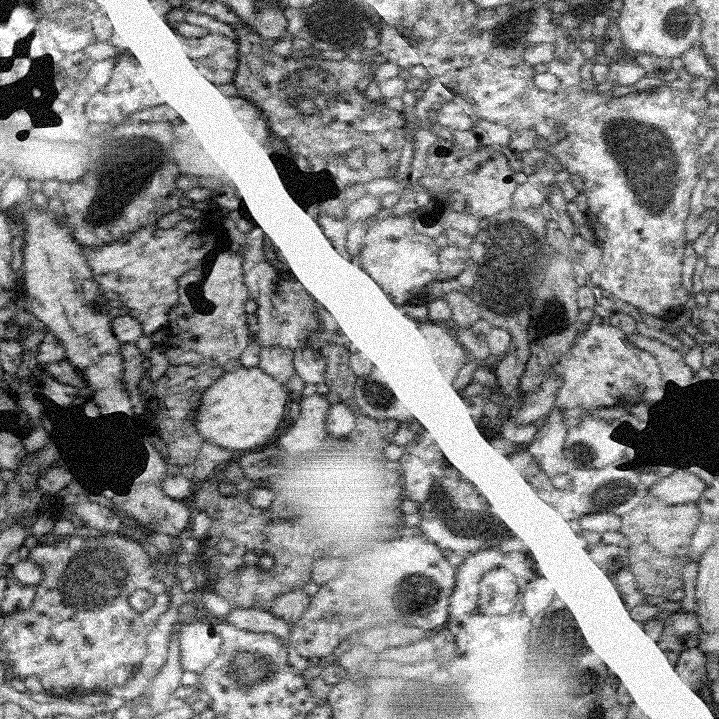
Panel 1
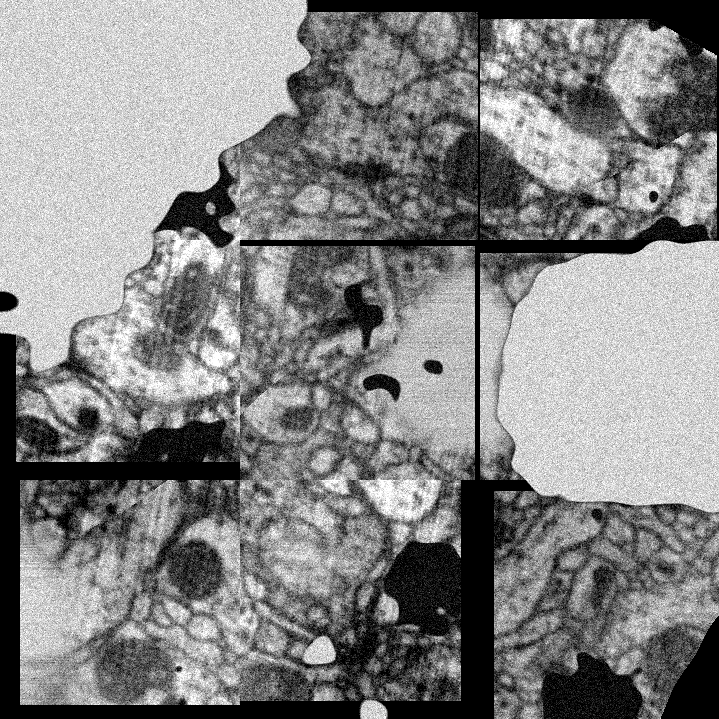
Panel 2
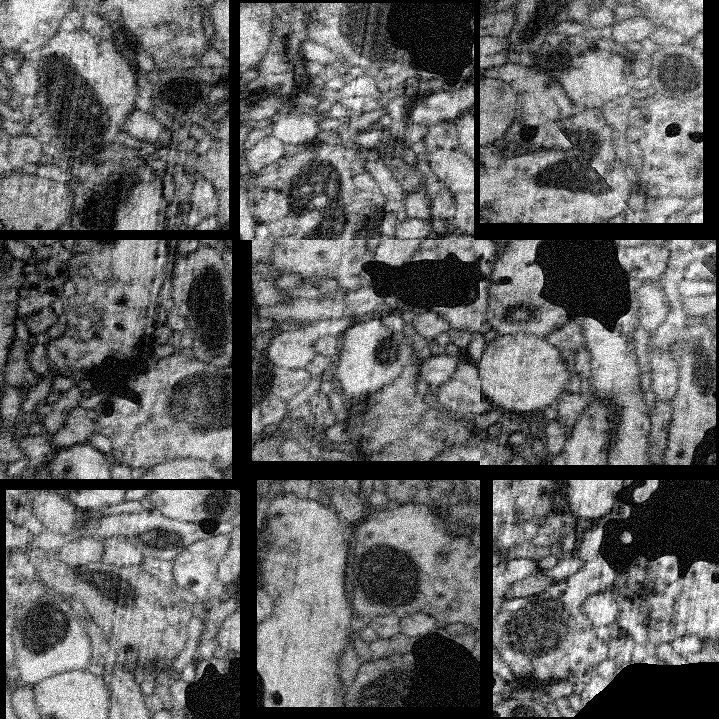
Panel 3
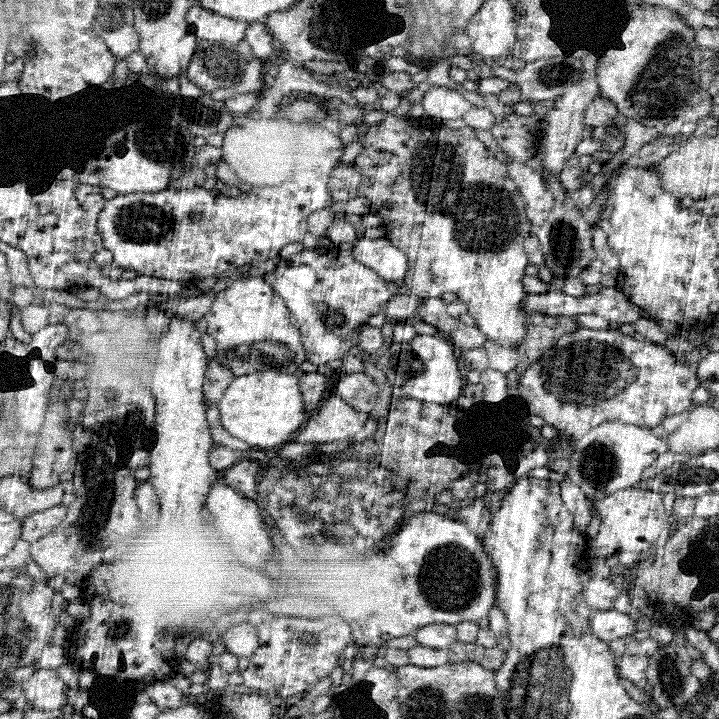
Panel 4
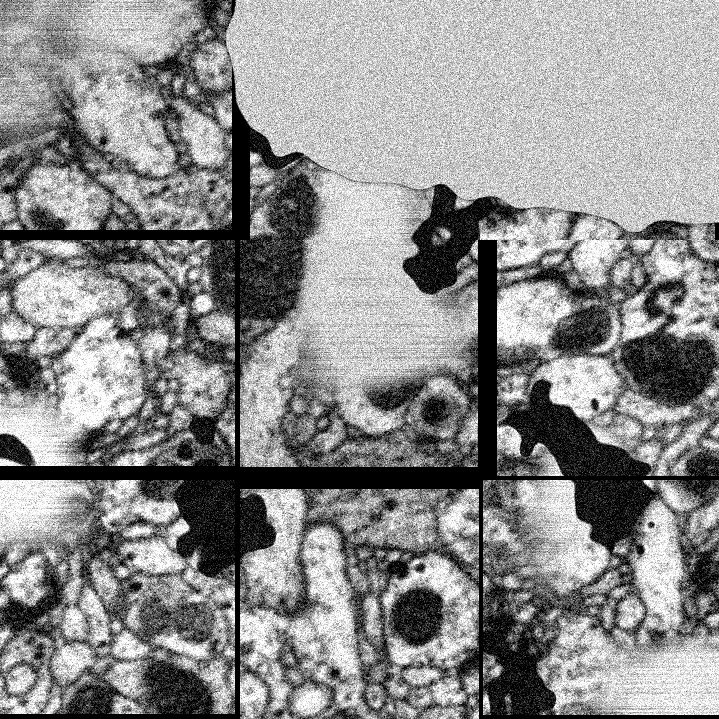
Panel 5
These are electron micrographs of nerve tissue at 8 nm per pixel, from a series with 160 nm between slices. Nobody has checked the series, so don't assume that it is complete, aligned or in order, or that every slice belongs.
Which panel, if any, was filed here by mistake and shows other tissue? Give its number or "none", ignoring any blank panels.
none

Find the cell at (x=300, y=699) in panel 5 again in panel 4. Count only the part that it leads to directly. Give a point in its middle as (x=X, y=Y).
(x=609, y=625)

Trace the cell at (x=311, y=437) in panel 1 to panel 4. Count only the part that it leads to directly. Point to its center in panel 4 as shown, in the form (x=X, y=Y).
(x=335, y=421)

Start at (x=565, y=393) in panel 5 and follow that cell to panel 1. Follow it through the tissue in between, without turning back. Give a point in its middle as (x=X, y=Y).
(x=242, y=408)

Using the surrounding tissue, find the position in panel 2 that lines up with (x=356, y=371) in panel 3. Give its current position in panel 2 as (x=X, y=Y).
(x=270, y=414)

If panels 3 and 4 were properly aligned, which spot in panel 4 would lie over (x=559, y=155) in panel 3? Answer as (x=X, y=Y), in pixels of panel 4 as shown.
(x=189, y=202)

